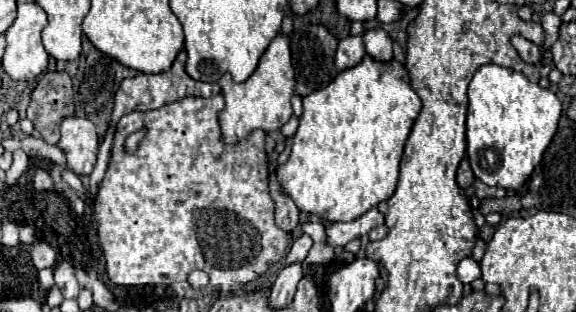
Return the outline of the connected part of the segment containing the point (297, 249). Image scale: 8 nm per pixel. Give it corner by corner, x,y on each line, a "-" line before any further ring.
304,233
302,237
298,237
298,239
294,241
294,245
292,245
292,249
290,249
288,257
286,257
286,265
288,265
288,263
294,263
294,261
302,261
302,259
308,255
310,247
312,247
312,239
310,239
310,235

